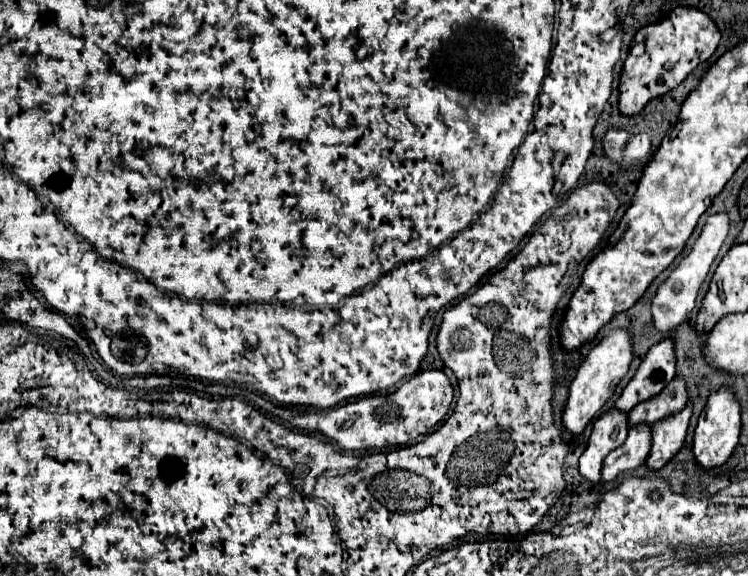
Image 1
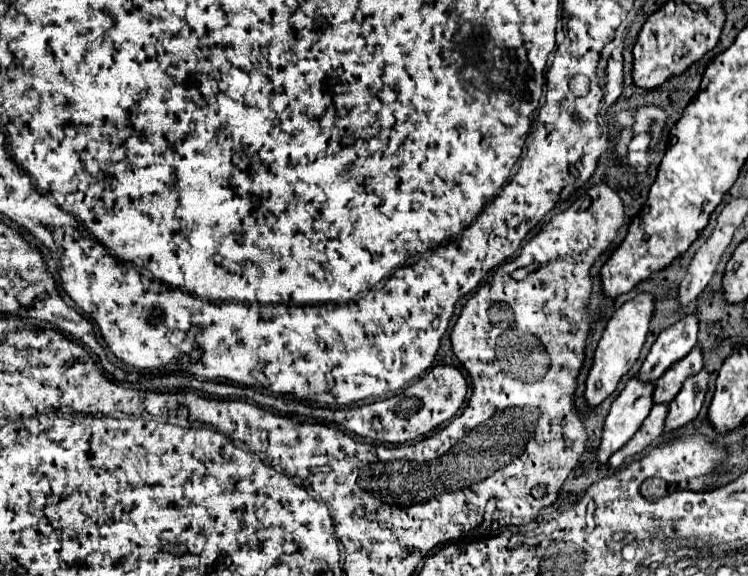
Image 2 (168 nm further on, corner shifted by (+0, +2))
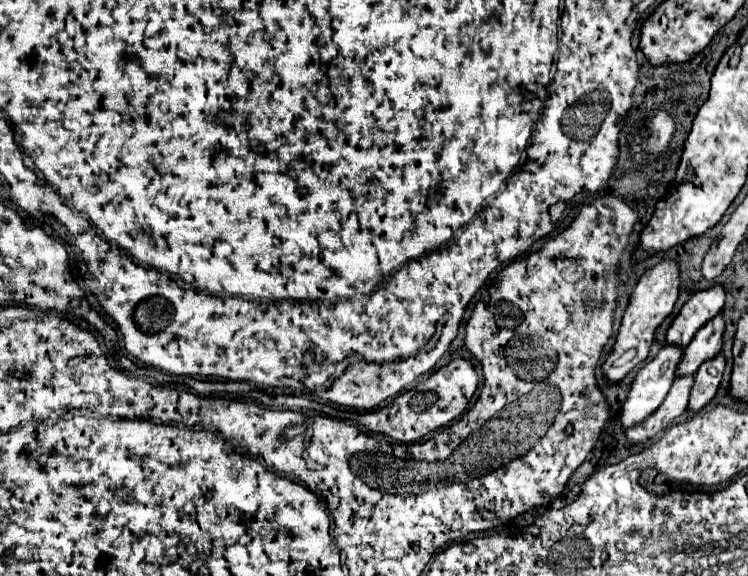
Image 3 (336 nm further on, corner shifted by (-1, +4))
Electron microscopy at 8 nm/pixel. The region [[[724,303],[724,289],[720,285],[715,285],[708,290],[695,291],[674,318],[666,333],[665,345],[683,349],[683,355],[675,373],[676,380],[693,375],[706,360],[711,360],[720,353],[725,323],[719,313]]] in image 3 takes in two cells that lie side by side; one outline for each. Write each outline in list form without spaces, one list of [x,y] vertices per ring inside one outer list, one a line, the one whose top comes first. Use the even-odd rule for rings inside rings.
[[[715,285],[708,290],[695,291],[668,328],[665,345],[686,348],[696,332],[708,320],[719,315],[724,303],[725,292],[720,285]]]
[[[716,315],[696,332],[692,342],[683,349],[683,355],[675,373],[676,380],[693,375],[706,360],[711,360],[720,353],[724,329],[723,317]]]

